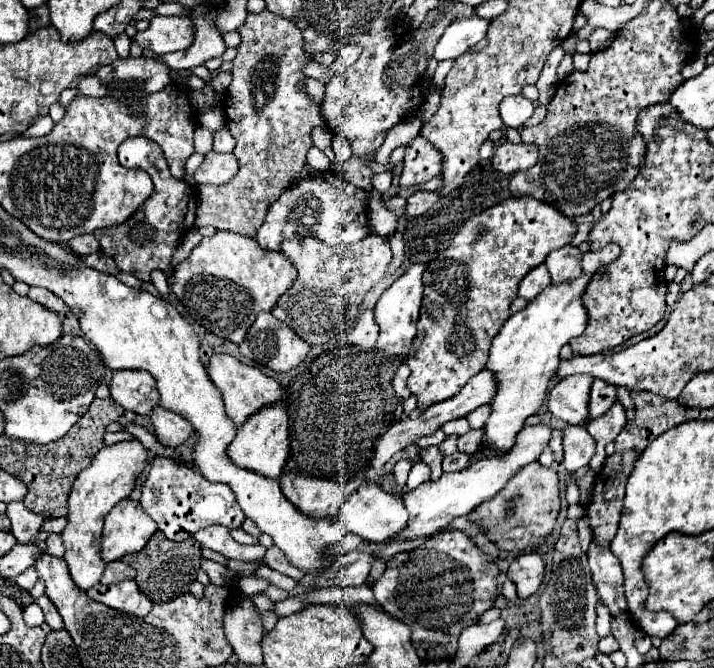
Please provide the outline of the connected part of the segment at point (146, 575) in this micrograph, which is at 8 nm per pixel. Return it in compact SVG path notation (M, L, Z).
M156 531L140 553L126 555L126 557L122 557L122 561L136 569L136 573L138 573L136 583L142 589L142 593L152 603L164 603L172 597L188 593L190 583L196 581L196 573L198 573L198 567L202 561L202 547L194 537L190 537L182 543L176 543L176 541L168 541L160 531Z

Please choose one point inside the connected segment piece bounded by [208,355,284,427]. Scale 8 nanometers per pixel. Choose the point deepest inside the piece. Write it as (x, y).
(245, 390)

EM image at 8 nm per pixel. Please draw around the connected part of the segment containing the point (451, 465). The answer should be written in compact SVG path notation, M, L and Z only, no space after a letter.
M456 451L456 453L444 457L444 461L442 461L442 471L444 471L444 473L450 473L450 471L454 471L454 473L456 473L456 471L462 471L462 469L466 469L468 461L470 461L470 455L468 455L468 453Z

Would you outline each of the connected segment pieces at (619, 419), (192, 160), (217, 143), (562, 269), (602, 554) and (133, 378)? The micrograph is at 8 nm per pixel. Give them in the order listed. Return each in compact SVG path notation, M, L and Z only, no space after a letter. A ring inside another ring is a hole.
M620 403L612 405L608 413L592 419L592 421L586 425L588 433L590 433L590 435L594 437L594 441L596 441L596 453L594 453L594 457L590 459L590 471L594 471L594 473L600 471L600 467L602 467L604 461L606 461L606 451L604 451L606 443L614 441L614 439L620 435L620 431L624 429L624 425L626 425L626 413L624 413L624 407L622 407Z
M192 153L192 155L188 157L188 163L186 163L186 177L184 177L188 183L194 185L194 171L200 167L202 161L204 161L204 155L202 155L202 153Z
M224 125L222 129L214 131L214 151L220 151L220 153L232 153L236 145L236 139L232 137L230 129Z
M566 245L562 249L552 251L546 257L546 269L552 275L552 283L564 283L564 281L574 281L576 277L582 275L582 251L574 245Z
M592 541L588 547L588 561L600 601L610 609L612 617L626 617L626 597L622 591L624 575L618 557L610 553L610 547Z
M116 371L110 381L112 399L126 411L150 415L158 405L156 381L148 371Z

